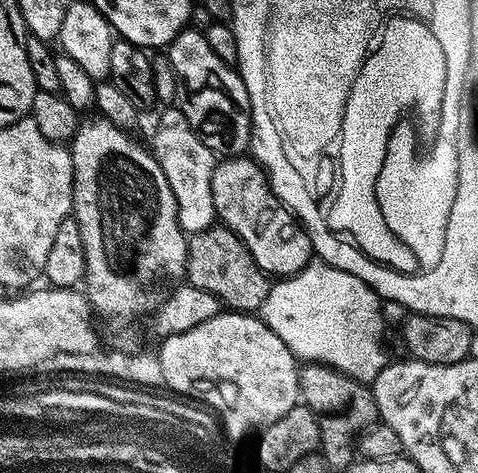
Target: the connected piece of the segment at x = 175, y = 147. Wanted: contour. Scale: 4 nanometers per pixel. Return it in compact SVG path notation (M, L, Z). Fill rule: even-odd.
M167 106L162 111L159 125L155 128L155 137L149 143L150 151L165 174L165 182L169 182L169 190L173 190L181 230L188 234L204 232L217 220L213 206L213 170L217 157L209 150L209 146L205 146L205 142L201 142L179 107Z

